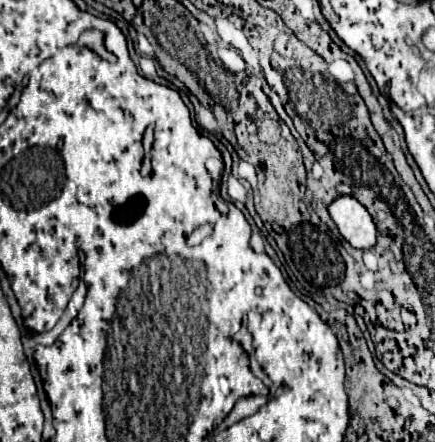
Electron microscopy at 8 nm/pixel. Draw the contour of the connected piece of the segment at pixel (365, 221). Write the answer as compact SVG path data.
M337 197L329 205L329 215L335 221L339 233L355 249L369 249L375 245L377 227L367 209L355 197Z

